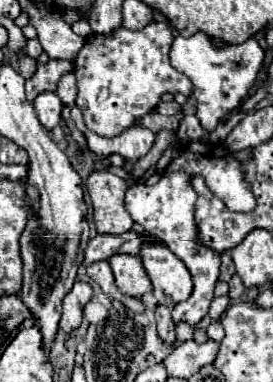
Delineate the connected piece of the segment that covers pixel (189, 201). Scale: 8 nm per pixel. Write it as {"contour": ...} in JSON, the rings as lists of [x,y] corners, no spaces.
{"contour":[[[191,143],[187,145],[179,157],[165,169],[161,181],[153,187],[147,185],[133,185],[125,193],[125,209],[133,217],[135,223],[145,227],[147,233],[155,235],[157,239],[163,239],[165,245],[187,265],[191,277],[193,277],[193,295],[177,303],[173,307],[173,323],[189,323],[191,327],[199,325],[203,317],[209,313],[209,305],[213,299],[213,287],[219,277],[219,253],[213,253],[211,249],[199,245],[197,241],[197,227],[195,227],[195,189],[191,187],[193,175],[201,175],[205,183],[209,183],[209,189],[227,205],[227,207],[255,207],[255,197],[249,189],[249,185],[241,177],[239,161],[229,155],[229,151],[223,145],[211,145],[211,143]]]}

